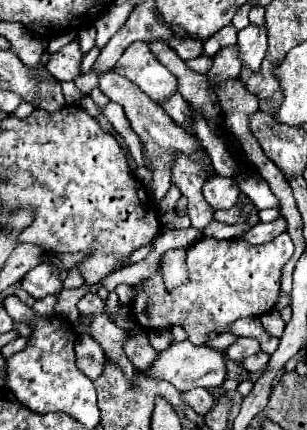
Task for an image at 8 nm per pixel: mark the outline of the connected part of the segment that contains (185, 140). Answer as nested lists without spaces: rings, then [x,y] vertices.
[[[106,70],[98,78],[98,86],[112,102],[118,102],[124,108],[132,130],[144,140],[148,154],[150,154],[150,160],[154,164],[154,178],[146,188],[156,202],[162,200],[171,186],[170,160],[174,158],[176,152],[184,152],[184,154],[194,152],[198,146],[198,140],[194,136],[190,136],[188,132],[184,132],[184,128],[178,128],[178,124],[174,124],[174,120],[170,116],[166,116],[166,112],[162,112],[162,106],[156,104],[152,98],[148,98],[126,76],[118,76],[114,70]]]

